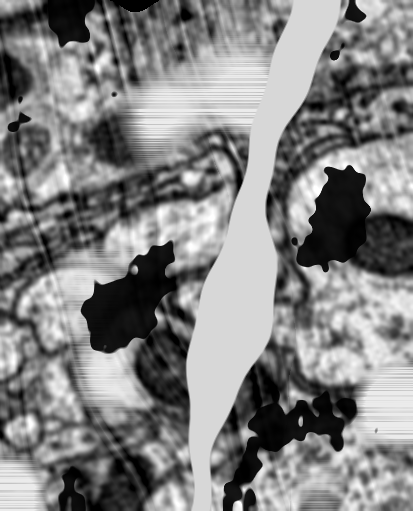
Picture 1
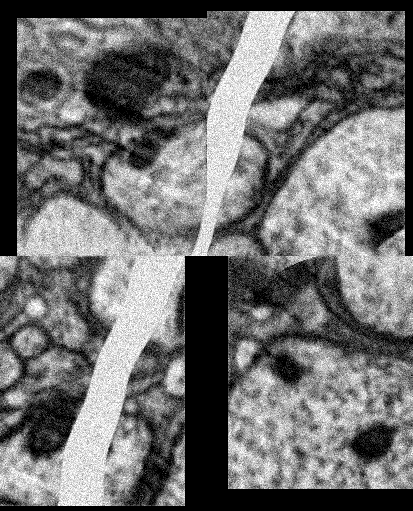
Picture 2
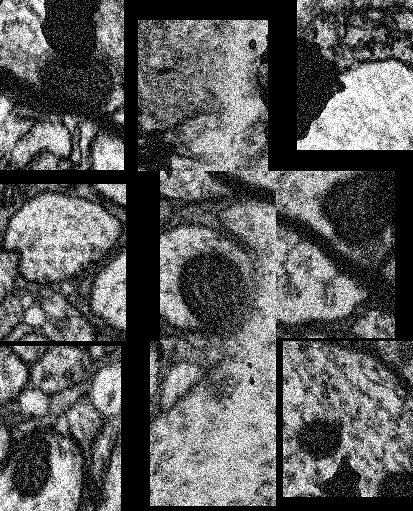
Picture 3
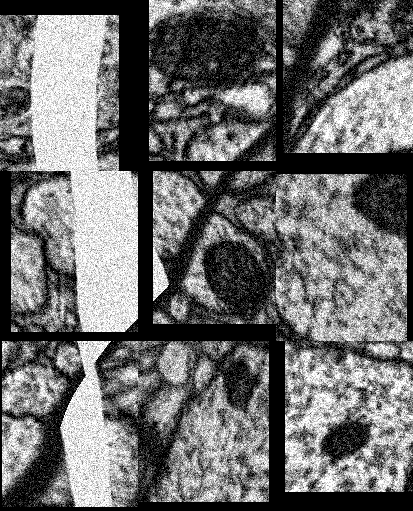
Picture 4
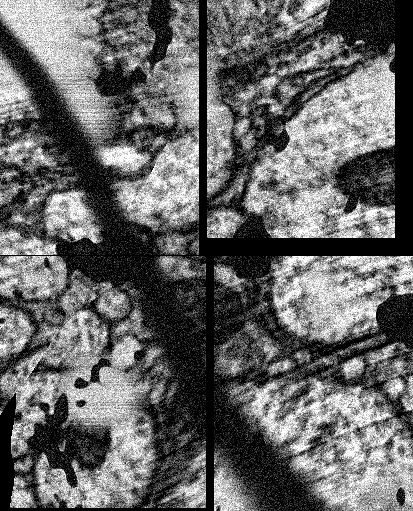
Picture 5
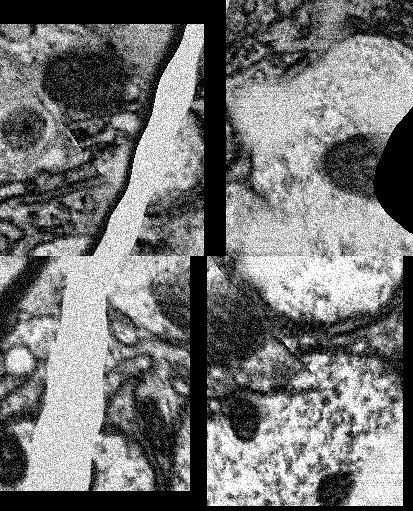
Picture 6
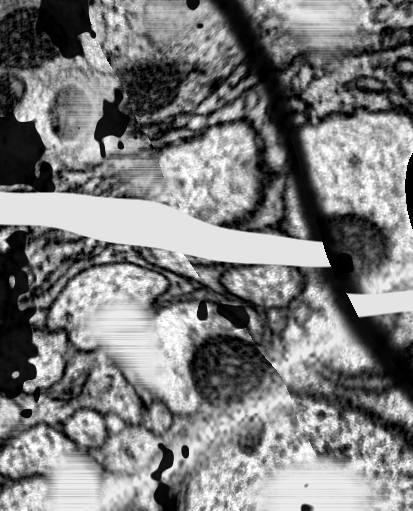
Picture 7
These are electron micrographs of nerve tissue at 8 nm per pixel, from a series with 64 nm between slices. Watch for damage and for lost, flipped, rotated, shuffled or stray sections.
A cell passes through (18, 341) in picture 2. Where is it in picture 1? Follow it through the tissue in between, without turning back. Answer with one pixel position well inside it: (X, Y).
(24, 430)

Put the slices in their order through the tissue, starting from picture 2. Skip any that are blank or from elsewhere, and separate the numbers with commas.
2, 3, 4, 5, 6, 7, 1

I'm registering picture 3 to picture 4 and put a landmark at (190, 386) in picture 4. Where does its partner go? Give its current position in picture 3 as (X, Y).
(155, 403)

